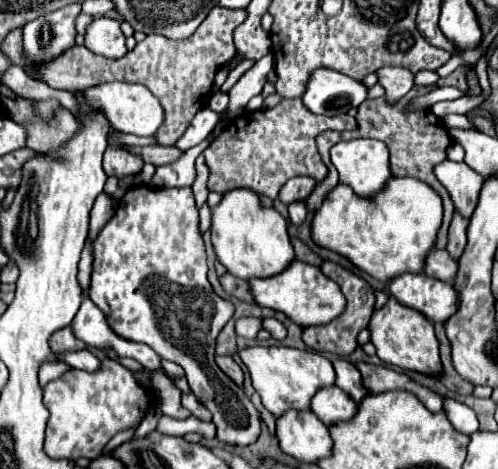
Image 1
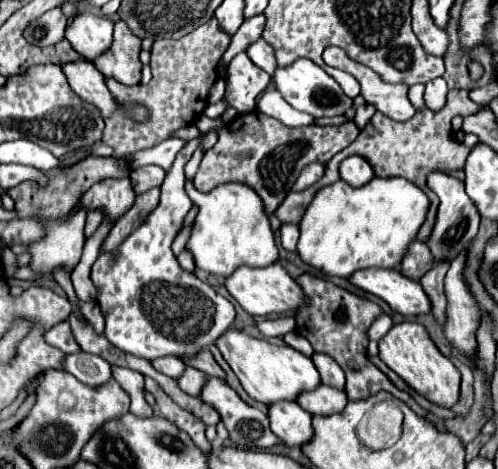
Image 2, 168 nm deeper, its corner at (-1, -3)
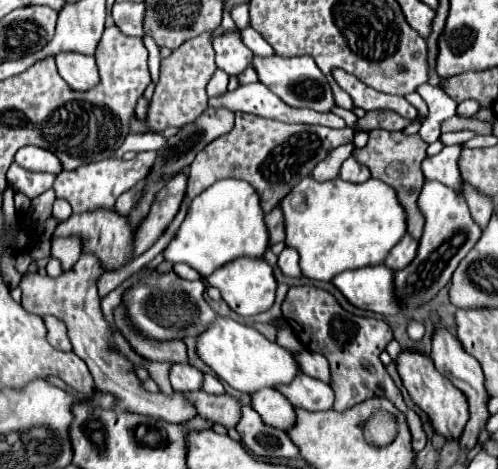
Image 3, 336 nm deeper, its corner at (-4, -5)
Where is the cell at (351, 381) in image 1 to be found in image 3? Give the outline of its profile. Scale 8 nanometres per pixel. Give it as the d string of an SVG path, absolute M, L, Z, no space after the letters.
M300 351L300 353L296 353L296 359L300 361L300 367L308 377L330 383L330 367L328 367L328 359L324 359L324 355L318 355L312 351Z

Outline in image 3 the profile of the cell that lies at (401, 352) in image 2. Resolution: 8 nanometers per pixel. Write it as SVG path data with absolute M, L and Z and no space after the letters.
M402 351L396 357L396 369L398 369L398 375L400 375L406 391L414 399L414 403L424 413L428 413L428 417L434 425L434 431L442 433L444 437L448 437L448 435L458 437L462 433L464 425L468 423L468 415L470 415L466 395L456 385L452 385L452 381L446 375L440 375L436 371L436 365L432 365L432 359L428 355L422 355L418 351Z

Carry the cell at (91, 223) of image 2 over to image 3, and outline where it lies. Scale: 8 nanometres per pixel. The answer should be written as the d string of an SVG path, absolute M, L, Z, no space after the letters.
M80 235L60 237L60 239L52 241L52 255L56 259L60 259L64 265L64 271L68 271L74 267L74 263L82 255L82 247L84 247L84 241Z

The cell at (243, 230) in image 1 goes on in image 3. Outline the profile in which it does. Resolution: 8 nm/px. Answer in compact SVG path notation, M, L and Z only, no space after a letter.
M222 179L190 201L188 215L180 225L176 237L164 249L164 257L170 263L182 261L196 269L202 277L208 277L234 259L258 259L266 249L268 229L264 223L264 211L260 207L258 193L246 181Z

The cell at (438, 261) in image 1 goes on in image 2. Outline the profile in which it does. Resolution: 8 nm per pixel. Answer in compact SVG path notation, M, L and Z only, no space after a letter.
M413 241L413 243L409 245L405 257L401 259L399 271L401 271L405 277L409 277L409 279L419 281L431 267L433 267L433 257L431 257L427 245L421 243L421 241Z

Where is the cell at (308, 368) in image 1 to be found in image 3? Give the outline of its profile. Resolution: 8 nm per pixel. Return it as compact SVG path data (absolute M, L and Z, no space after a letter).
M220 317L198 337L198 355L210 365L216 375L238 391L260 391L260 387L278 387L288 385L300 373L300 363L294 353L280 347L278 343L268 341L256 329L240 325L234 319Z

